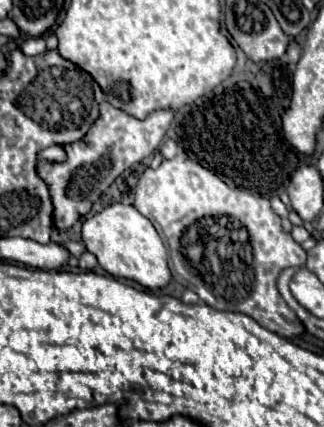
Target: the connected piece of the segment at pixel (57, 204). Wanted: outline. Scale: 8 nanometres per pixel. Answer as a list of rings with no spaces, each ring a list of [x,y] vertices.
[[[100,102],[100,116],[94,120],[90,130],[82,140],[76,140],[72,144],[64,144],[66,162],[50,162],[50,160],[38,160],[36,162],[36,174],[46,182],[52,198],[52,222],[56,228],[70,228],[76,220],[86,216],[94,202],[100,200],[100,196],[108,190],[108,186],[132,164],[142,162],[146,156],[150,156],[162,142],[168,126],[172,120],[170,110],[156,110],[148,118],[138,120],[122,110],[116,110],[108,102]]]

